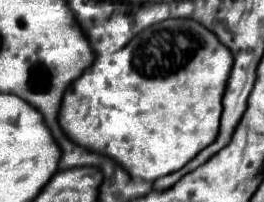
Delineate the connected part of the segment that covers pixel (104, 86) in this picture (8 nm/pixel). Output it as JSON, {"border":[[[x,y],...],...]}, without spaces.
{"border":[[[166,19],[148,27],[154,33],[172,33],[172,41],[150,41],[134,37],[116,53],[98,55],[96,61],[66,89],[60,109],[60,125],[64,133],[90,151],[106,153],[114,161],[122,161],[134,177],[156,181],[162,175],[182,169],[190,159],[208,147],[220,129],[222,97],[232,71],[232,53],[220,39],[194,19]]]}

